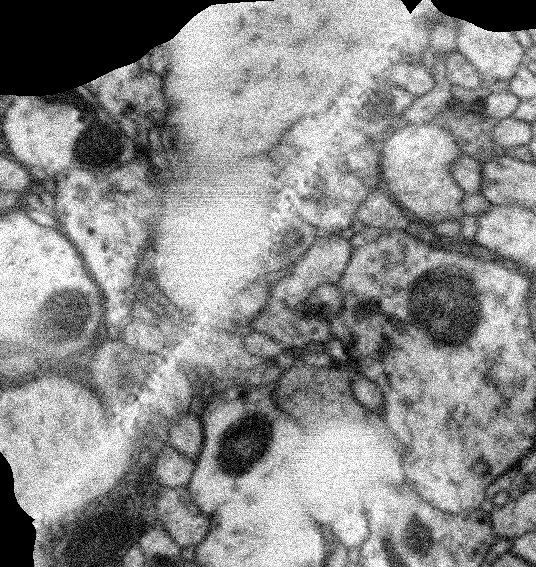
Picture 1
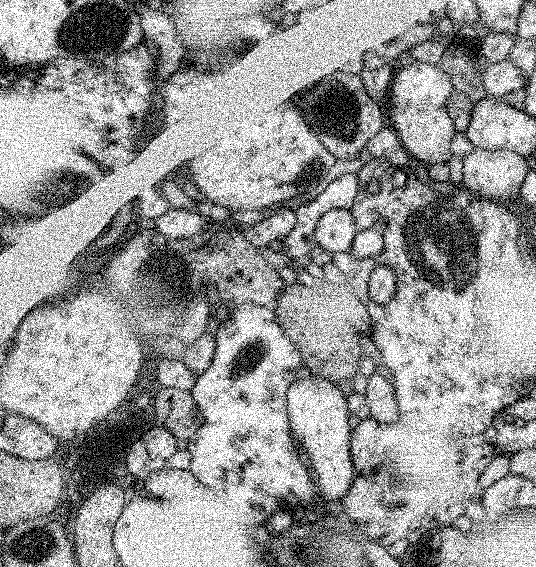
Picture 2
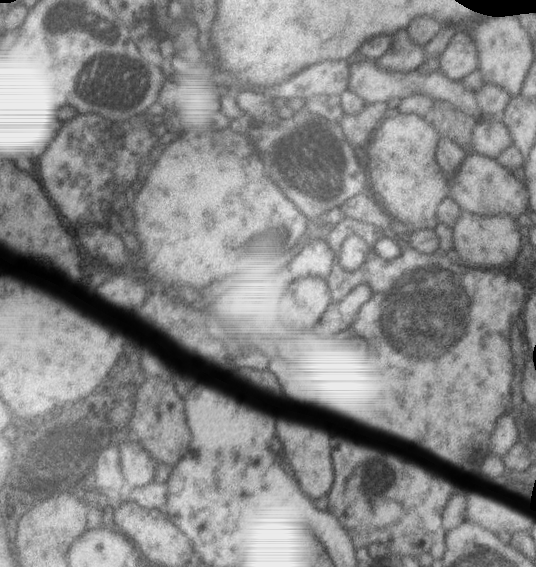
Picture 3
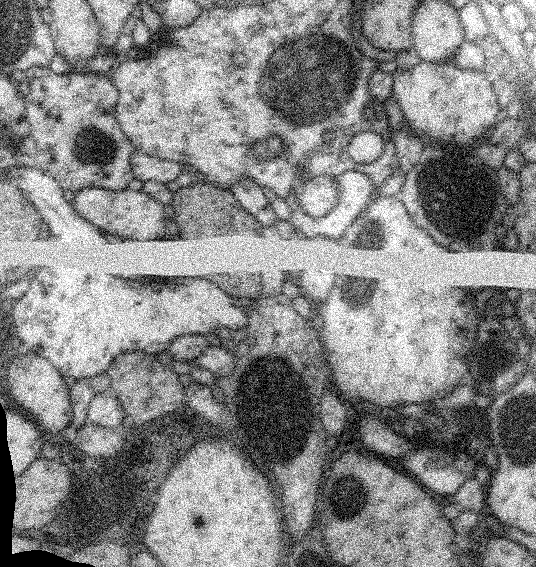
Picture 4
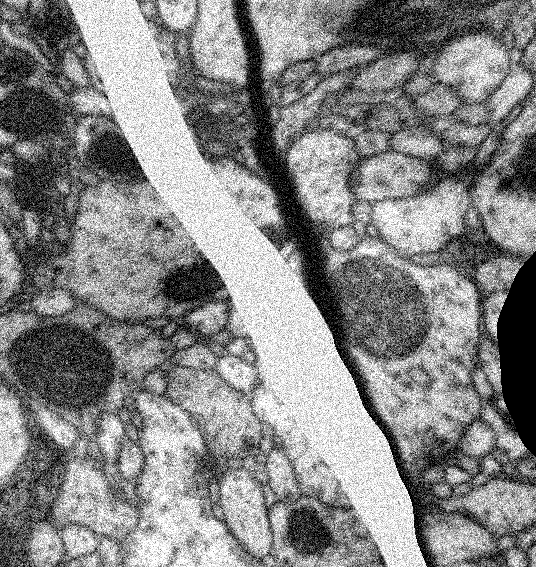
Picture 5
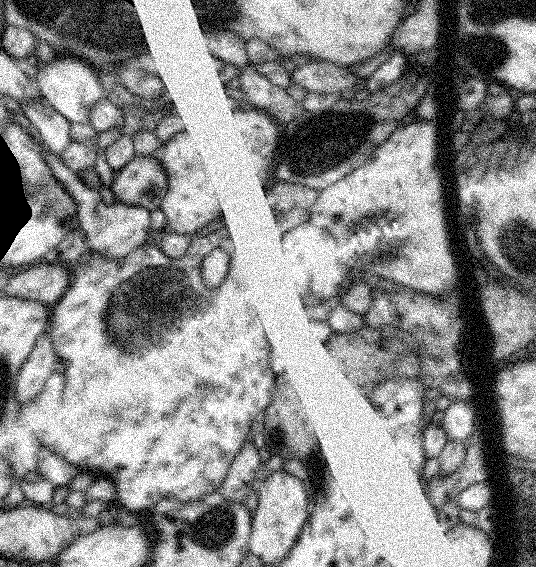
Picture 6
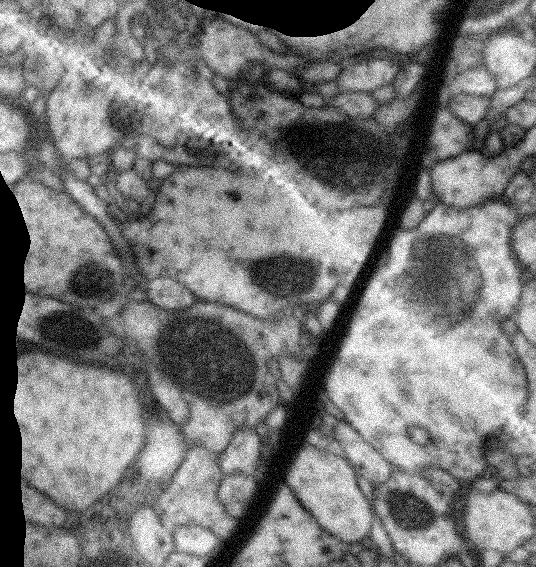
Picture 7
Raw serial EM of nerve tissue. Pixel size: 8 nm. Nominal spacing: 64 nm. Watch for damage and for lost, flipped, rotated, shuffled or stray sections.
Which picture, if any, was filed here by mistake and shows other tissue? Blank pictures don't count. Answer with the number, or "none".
none

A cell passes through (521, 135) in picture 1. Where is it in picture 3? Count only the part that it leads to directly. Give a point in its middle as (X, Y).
(491, 140)

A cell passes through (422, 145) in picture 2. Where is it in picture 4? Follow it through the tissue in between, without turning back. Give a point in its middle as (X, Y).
(440, 102)

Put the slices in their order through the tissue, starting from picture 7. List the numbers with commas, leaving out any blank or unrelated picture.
7, 6, 5, 4, 3, 2, 1

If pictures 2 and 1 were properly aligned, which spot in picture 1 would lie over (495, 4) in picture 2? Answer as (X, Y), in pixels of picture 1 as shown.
(493, 73)

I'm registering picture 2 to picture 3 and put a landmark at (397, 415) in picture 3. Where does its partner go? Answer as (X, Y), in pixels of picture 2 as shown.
(441, 348)

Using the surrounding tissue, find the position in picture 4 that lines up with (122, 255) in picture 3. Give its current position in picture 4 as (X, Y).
(362, 406)

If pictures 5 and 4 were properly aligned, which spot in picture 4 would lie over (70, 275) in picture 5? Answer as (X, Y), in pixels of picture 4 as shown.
(361, 409)

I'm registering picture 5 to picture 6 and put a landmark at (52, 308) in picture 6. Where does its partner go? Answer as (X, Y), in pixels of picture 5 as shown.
(480, 301)

